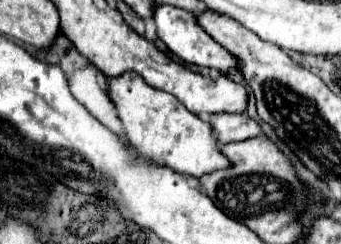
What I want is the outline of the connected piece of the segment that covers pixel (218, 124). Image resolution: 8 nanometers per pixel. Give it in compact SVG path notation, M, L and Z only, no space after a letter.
M216 113L216 115L210 115L210 125L212 125L214 137L220 143L246 141L246 139L262 135L260 125L254 119L246 117L244 113Z

